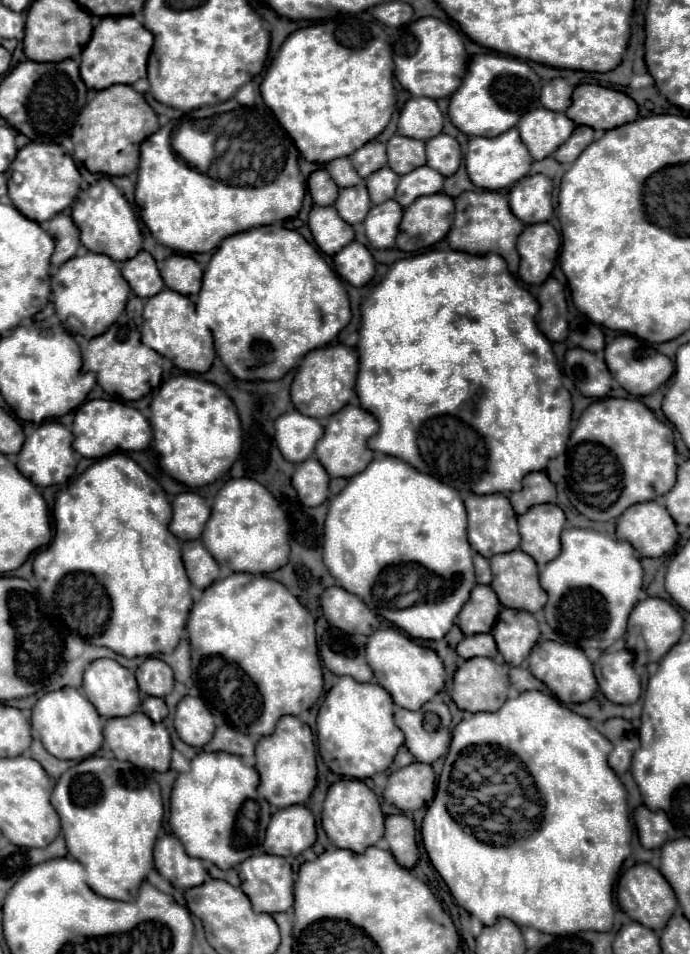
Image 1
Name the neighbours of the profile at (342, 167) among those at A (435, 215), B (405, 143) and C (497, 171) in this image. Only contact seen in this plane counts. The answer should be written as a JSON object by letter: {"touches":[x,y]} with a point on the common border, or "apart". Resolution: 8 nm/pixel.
{"A":"apart","B":"apart","C":"apart"}

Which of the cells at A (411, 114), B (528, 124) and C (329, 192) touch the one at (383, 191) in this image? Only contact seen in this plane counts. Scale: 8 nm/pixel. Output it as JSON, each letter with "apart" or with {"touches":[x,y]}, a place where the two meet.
{"A":"apart","B":"apart","C":"apart"}

